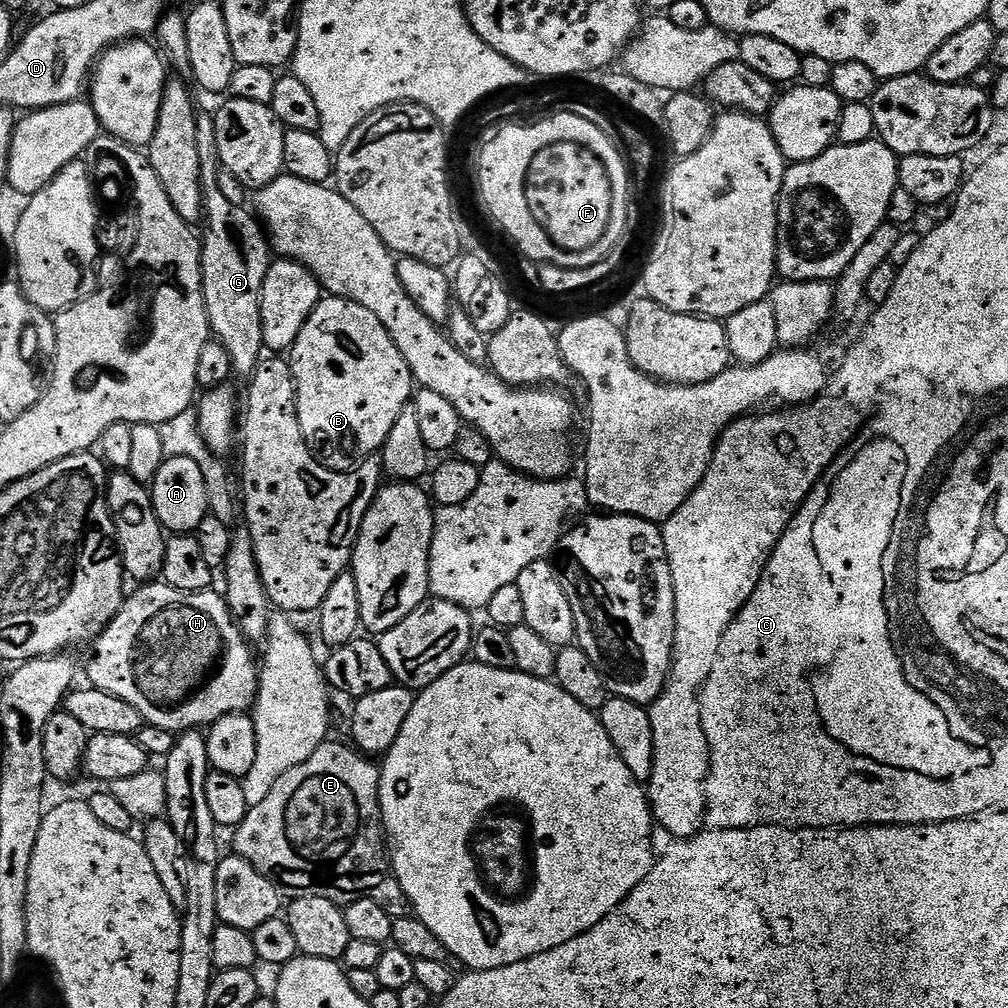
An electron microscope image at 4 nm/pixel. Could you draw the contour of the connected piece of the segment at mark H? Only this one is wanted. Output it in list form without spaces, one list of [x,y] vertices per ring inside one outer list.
[[[144,582],[139,585],[136,593],[129,595],[124,601],[113,620],[108,623],[107,628],[96,637],[92,652],[92,661],[88,664],[87,683],[93,688],[102,690],[106,694],[114,694],[122,698],[122,702],[130,702],[138,714],[142,714],[145,724],[162,726],[166,730],[181,734],[188,729],[203,729],[205,726],[211,726],[224,716],[232,716],[235,712],[247,713],[255,705],[256,694],[260,690],[260,677],[258,675],[258,660],[252,657],[249,641],[245,640],[240,632],[240,627],[232,617],[232,612],[228,608],[228,601],[223,595],[220,596],[216,590],[206,592],[183,592],[174,590],[174,586],[163,582]]]

